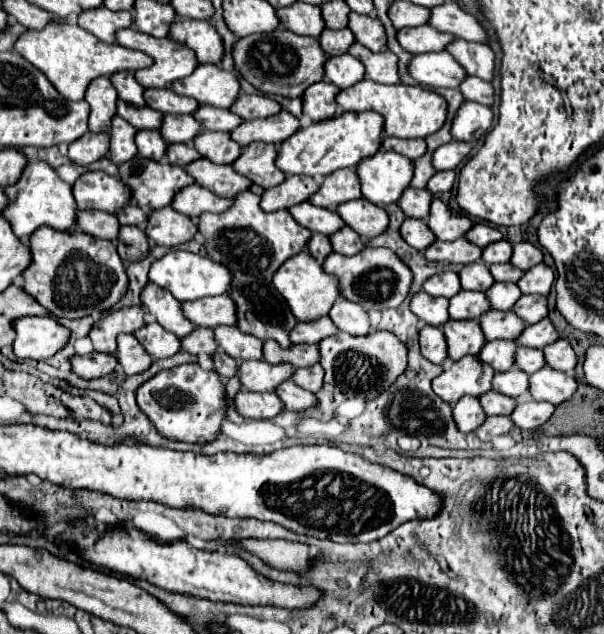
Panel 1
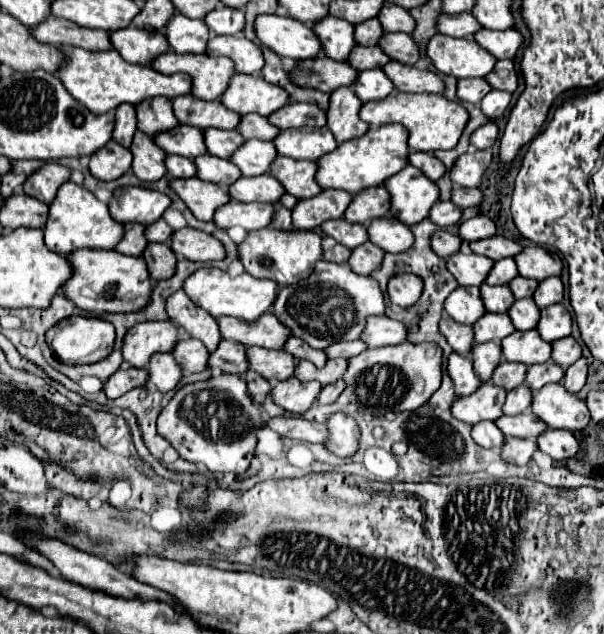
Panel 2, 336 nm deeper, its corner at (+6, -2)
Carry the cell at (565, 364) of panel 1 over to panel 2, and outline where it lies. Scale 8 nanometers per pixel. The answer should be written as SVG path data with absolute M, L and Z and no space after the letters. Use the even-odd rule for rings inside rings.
M579 358L575 364L571 364L565 370L563 386L569 392L579 392L583 388L583 384L585 384L585 378L587 378L587 360L585 358Z

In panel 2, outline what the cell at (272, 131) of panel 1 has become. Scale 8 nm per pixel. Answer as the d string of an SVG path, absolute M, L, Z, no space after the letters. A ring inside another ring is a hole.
M289 128L281 130L273 140L277 154L295 160L315 160L319 154L335 150L337 142L331 130L323 128Z

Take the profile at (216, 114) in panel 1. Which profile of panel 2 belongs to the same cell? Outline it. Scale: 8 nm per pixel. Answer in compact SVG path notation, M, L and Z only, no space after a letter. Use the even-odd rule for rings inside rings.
M245 114L245 116L241 116L241 122L239 122L237 130L239 130L239 134L245 140L249 140L249 138L269 140L269 138L275 138L275 132L279 132L279 128L269 124L269 120L259 116L259 114Z

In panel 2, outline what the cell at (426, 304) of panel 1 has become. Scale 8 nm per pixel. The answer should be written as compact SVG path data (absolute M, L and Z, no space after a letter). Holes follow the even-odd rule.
M443 314L441 322L439 322L439 332L447 338L449 346L459 352L459 354L469 354L471 346L473 346L473 330L471 326L463 326L459 322L455 322L453 318L449 318L447 314Z

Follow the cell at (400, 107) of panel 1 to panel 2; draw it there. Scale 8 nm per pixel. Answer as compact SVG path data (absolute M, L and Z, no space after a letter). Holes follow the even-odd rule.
M391 92L387 98L365 102L359 110L359 118L369 126L383 126L383 124L403 124L409 130L409 148L421 152L433 150L449 150L455 148L459 136L469 120L467 110L443 98L441 94L405 94L405 92Z

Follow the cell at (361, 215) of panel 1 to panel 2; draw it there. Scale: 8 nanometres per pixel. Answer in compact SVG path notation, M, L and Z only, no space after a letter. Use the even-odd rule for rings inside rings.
M381 216L371 220L367 226L369 240L385 252L405 252L413 244L413 234L409 226L393 220L391 216Z

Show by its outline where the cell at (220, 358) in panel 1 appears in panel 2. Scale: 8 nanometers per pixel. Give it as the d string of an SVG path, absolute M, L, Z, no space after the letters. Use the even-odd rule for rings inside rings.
M251 368L243 374L243 378L245 378L245 382L247 382L247 388L249 388L251 398L253 398L257 404L263 402L265 396L269 396L269 390L271 390L269 382L267 382L265 378L261 378L259 374L255 374Z

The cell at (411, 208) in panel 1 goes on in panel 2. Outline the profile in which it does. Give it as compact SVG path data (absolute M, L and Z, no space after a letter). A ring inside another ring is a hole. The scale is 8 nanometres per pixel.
M435 202L429 212L429 220L441 228L457 224L461 218L461 208L455 208L451 202Z

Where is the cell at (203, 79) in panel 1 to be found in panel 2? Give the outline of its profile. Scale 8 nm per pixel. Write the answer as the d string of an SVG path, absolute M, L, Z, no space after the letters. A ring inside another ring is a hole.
M233 74L227 90L219 98L221 104L237 114L261 114L269 116L289 102L289 96L283 88L265 82L261 76L251 74Z

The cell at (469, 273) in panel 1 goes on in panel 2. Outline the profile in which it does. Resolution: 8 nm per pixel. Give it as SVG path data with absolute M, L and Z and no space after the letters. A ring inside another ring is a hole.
M483 282L479 290L481 290L481 300L487 312L507 312L511 302L515 300L507 286L489 286Z

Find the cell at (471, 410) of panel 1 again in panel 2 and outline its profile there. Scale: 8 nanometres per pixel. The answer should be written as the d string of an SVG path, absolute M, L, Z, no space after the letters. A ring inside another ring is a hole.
M487 420L473 424L471 438L483 448L499 450L503 446L503 432L493 422L487 422Z

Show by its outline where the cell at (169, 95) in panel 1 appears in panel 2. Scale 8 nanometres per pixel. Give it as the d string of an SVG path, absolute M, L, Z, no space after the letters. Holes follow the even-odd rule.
M191 94L179 96L173 100L173 112L181 124L197 128L235 128L239 124L239 114L227 110L219 100L203 102Z

